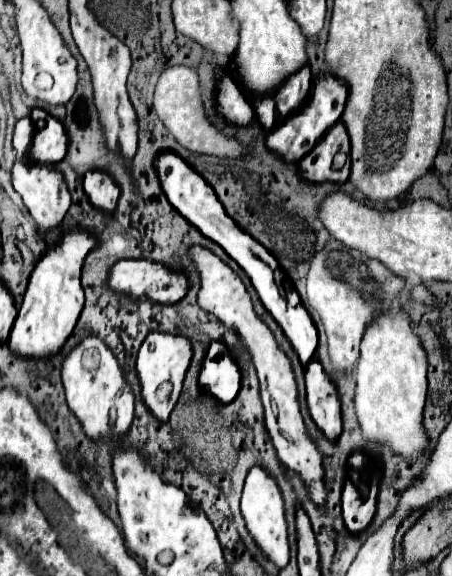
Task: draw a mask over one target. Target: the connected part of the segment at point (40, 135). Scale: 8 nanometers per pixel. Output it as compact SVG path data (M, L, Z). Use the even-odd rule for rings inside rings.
M45 117L45 127L37 131L33 147L31 147L31 159L37 163L59 163L67 155L69 147L69 135L65 125L53 117Z

